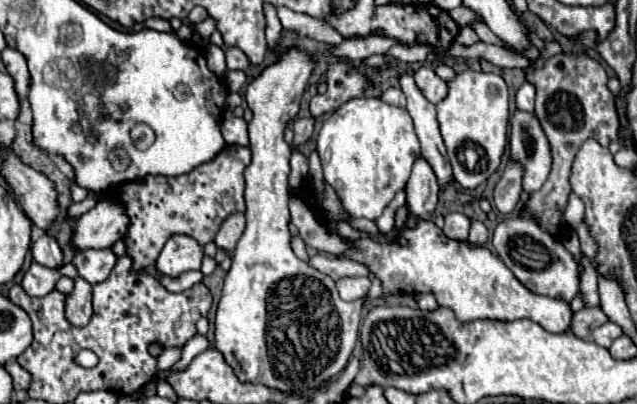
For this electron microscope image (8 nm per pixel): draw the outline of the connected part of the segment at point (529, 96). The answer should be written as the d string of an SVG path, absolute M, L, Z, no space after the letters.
M525 82L517 92L517 108L523 112L533 112L533 102L535 102L535 88L533 84Z

